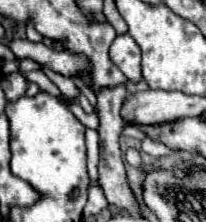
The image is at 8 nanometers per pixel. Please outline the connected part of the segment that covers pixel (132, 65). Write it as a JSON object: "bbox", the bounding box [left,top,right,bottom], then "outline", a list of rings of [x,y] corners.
{"bbox":[109,34,141,80],"outline":[[[117,34],[115,42],[109,48],[109,56],[113,64],[131,80],[141,80],[141,50],[137,42],[129,34]]]}

